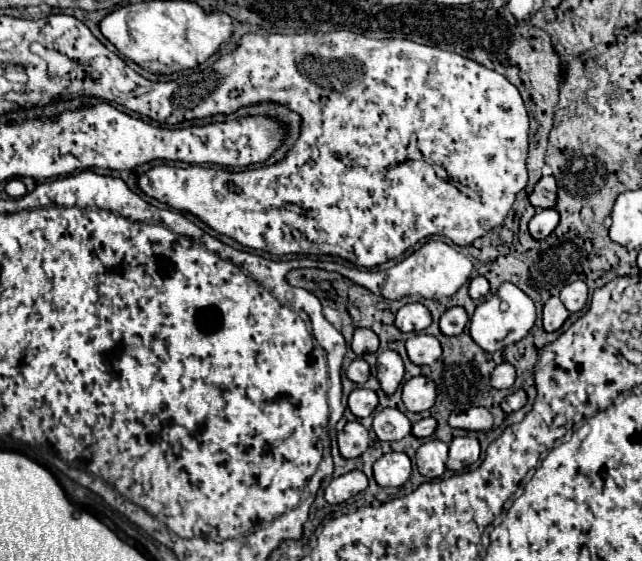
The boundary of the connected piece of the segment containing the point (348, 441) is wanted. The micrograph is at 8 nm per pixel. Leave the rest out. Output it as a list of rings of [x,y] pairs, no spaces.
[[[348,422],[344,430],[338,434],[338,448],[344,458],[358,458],[368,448],[368,430],[358,422]]]

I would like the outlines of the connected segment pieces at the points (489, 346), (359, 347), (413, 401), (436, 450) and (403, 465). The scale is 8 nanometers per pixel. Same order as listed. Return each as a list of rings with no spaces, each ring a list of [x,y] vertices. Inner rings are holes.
[[[504,282],[500,288],[498,288],[498,292],[496,294],[492,294],[492,296],[488,296],[484,302],[480,302],[478,306],[476,306],[476,312],[474,312],[474,316],[472,316],[472,320],[470,320],[470,336],[472,336],[472,340],[480,346],[480,348],[484,348],[486,352],[496,352],[496,350],[502,350],[504,346],[508,346],[508,344],[514,344],[514,342],[518,342],[518,340],[522,340],[526,334],[528,334],[528,330],[534,326],[534,322],[536,322],[536,306],[534,306],[534,302],[532,302],[532,298],[528,298],[518,286],[514,286],[512,282]],[[502,300],[506,300],[508,302],[508,312],[500,312],[498,310],[498,306],[500,306],[500,302]]]
[[[356,328],[354,330],[354,340],[352,340],[352,350],[358,356],[374,354],[378,350],[378,336],[370,328]]]
[[[426,376],[410,378],[402,388],[402,402],[410,412],[424,412],[436,400],[436,384]]]
[[[428,440],[416,450],[416,464],[422,476],[440,478],[446,472],[448,444],[440,440]]]
[[[390,452],[374,464],[374,478],[378,486],[398,488],[410,478],[410,470],[410,458],[404,452]]]

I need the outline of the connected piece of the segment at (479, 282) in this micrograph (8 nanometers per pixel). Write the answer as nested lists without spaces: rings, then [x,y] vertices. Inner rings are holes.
[[[478,276],[470,282],[470,298],[472,300],[482,300],[488,294],[488,290],[490,290],[490,286],[484,276]]]

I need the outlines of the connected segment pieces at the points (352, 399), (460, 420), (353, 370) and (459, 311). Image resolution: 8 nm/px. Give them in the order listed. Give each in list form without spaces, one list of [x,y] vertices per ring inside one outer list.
[[[354,388],[352,394],[348,396],[348,408],[352,410],[352,414],[356,418],[366,418],[374,412],[374,408],[378,406],[378,396],[374,390],[366,390],[366,388]]]
[[[470,408],[468,412],[450,414],[450,426],[462,430],[490,430],[492,428],[492,414],[486,408]]]
[[[356,358],[356,360],[348,366],[346,374],[348,374],[348,378],[350,378],[352,382],[364,384],[364,382],[368,380],[368,376],[370,376],[370,366],[368,366],[368,362],[366,362],[364,358]]]
[[[462,306],[448,308],[440,318],[440,330],[446,336],[456,336],[456,334],[460,334],[464,330],[466,322],[468,322],[468,314],[466,314],[466,310]]]

